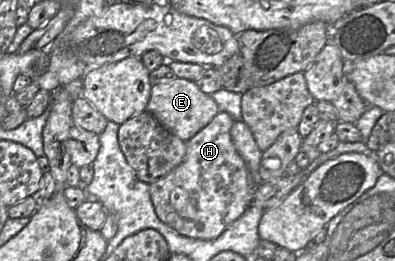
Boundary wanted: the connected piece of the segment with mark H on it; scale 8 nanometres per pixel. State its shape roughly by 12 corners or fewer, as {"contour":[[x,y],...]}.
{"contour":[[219,111],[148,185],[157,217],[215,239],[255,184]]}

